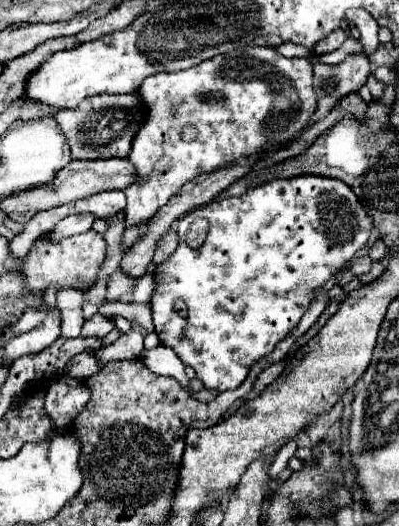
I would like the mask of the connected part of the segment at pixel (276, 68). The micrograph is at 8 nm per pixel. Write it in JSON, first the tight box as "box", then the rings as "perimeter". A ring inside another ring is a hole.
{"box":[124,48,316,226],"perimeter":[[[246,48],[214,56],[194,68],[154,74],[138,88],[142,102],[148,106],[148,118],[138,130],[128,160],[136,166],[138,182],[124,190],[128,198],[124,226],[148,222],[170,196],[174,196],[188,180],[224,168],[240,156],[264,152],[268,146],[282,146],[292,140],[308,124],[316,110],[312,88],[312,64],[304,58],[284,58],[274,48]]]}

